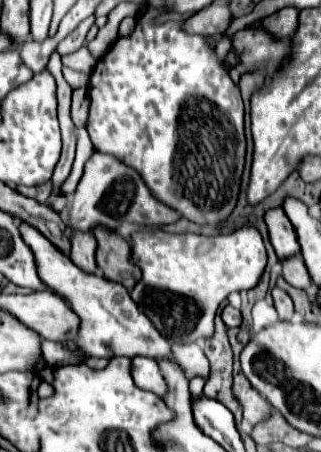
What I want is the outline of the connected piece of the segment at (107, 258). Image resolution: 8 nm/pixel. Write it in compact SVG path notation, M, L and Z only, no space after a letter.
M96 228L94 236L98 240L96 262L102 268L104 276L120 282L128 290L134 288L134 284L142 278L142 272L136 264L132 264L130 244L122 236L106 232L102 228Z

